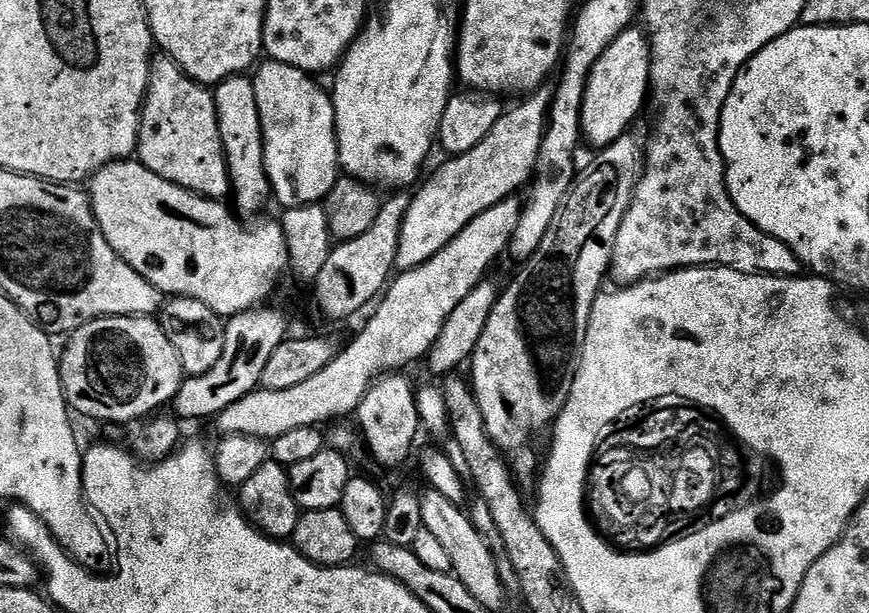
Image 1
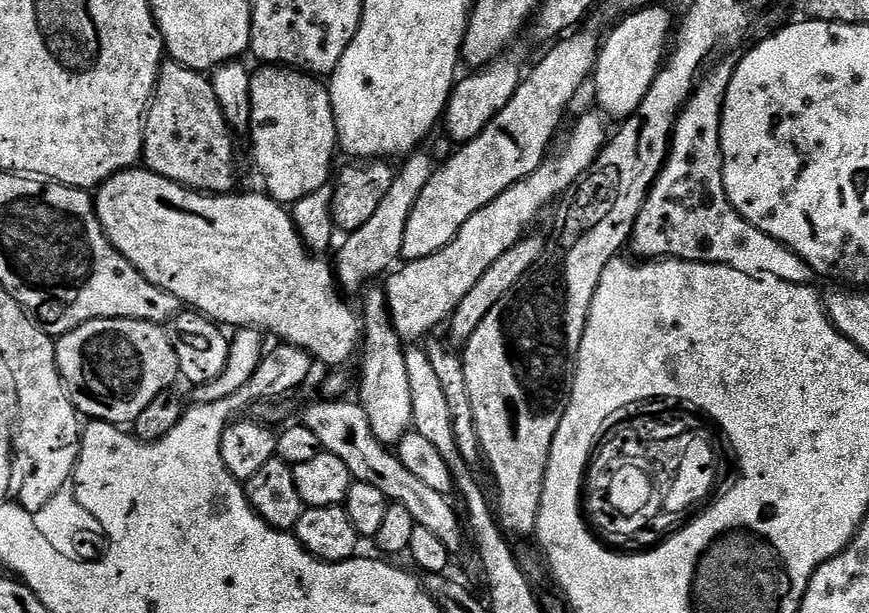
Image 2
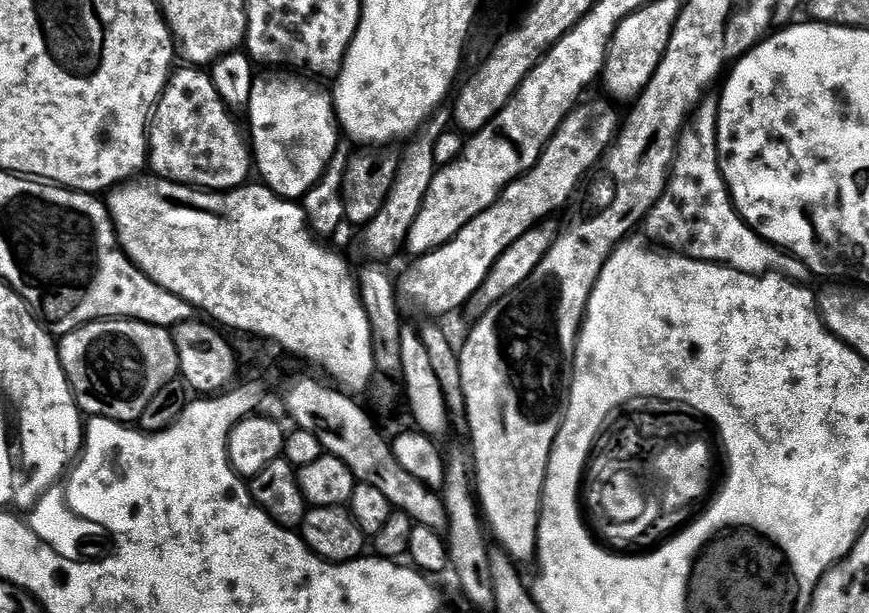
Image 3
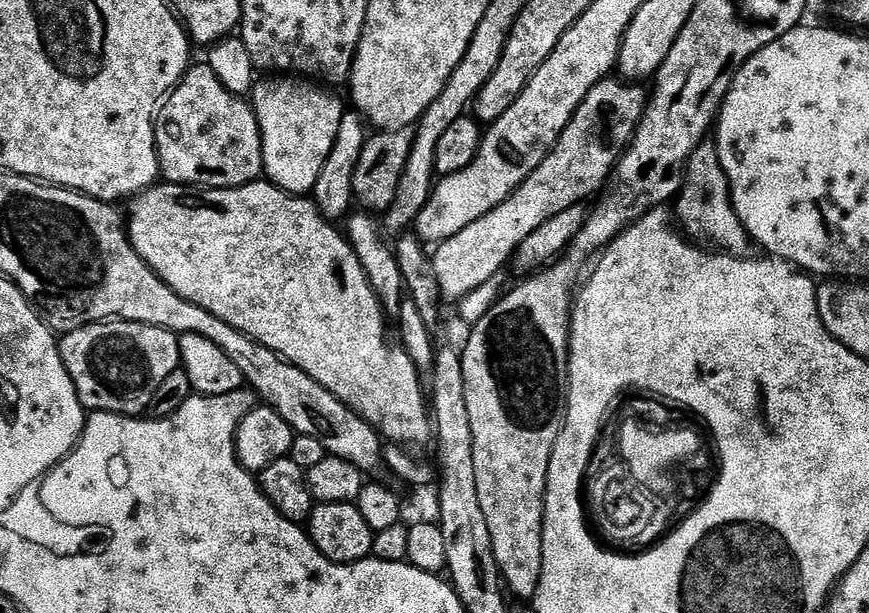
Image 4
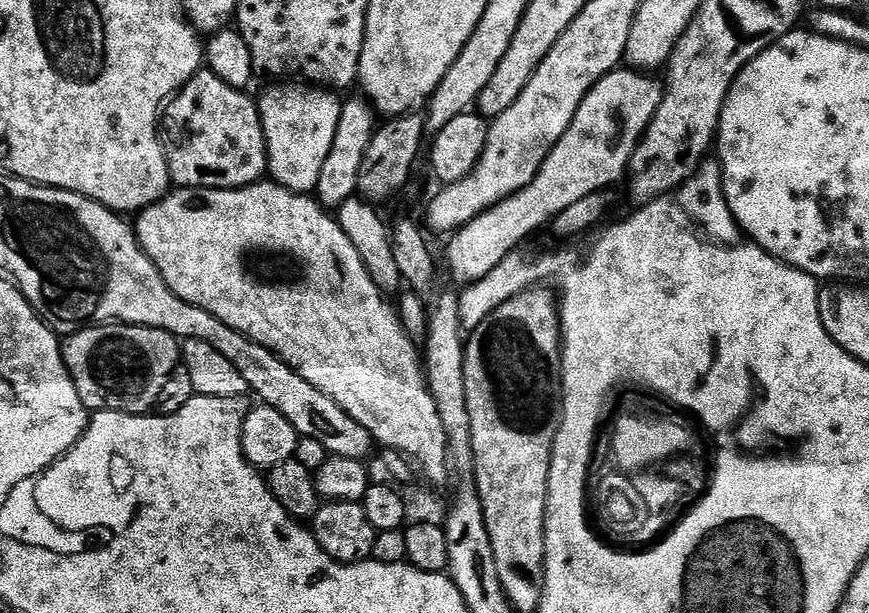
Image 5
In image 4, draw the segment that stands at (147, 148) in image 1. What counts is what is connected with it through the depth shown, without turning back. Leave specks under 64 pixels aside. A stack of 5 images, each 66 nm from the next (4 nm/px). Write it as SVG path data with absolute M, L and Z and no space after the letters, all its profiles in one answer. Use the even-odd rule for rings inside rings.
M206 62L193 63L168 93L156 113L156 153L160 159L160 174L167 183L183 184L197 190L209 188L241 188L261 179L264 170L262 138L256 112L245 97L236 96L214 74Z

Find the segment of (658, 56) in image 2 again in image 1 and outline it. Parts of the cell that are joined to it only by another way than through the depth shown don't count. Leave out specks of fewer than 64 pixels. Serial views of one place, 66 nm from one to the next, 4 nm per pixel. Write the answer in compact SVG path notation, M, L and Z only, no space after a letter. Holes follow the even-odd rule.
M627 30L602 54L601 58L593 66L587 76L587 84L584 92L584 105L580 115L580 126L582 136L596 147L596 150L603 150L612 144L619 136L625 135L632 124L632 119L640 112L640 107L644 104L644 94L650 90L650 44L643 31L634 32Z

